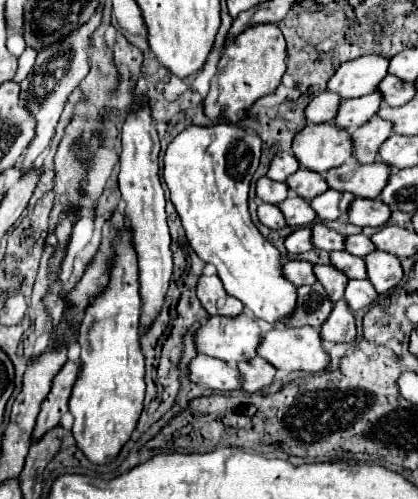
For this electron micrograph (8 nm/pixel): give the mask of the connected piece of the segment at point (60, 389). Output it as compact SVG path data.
M67 360L61 368L61 372L57 372L57 376L53 378L53 386L49 396L45 398L45 402L41 404L41 412L37 416L37 424L33 430L33 440L39 440L45 432L49 432L51 428L55 428L59 424L59 418L67 412L67 402L71 396L71 388L77 382L77 376L81 372L81 362L75 360Z

